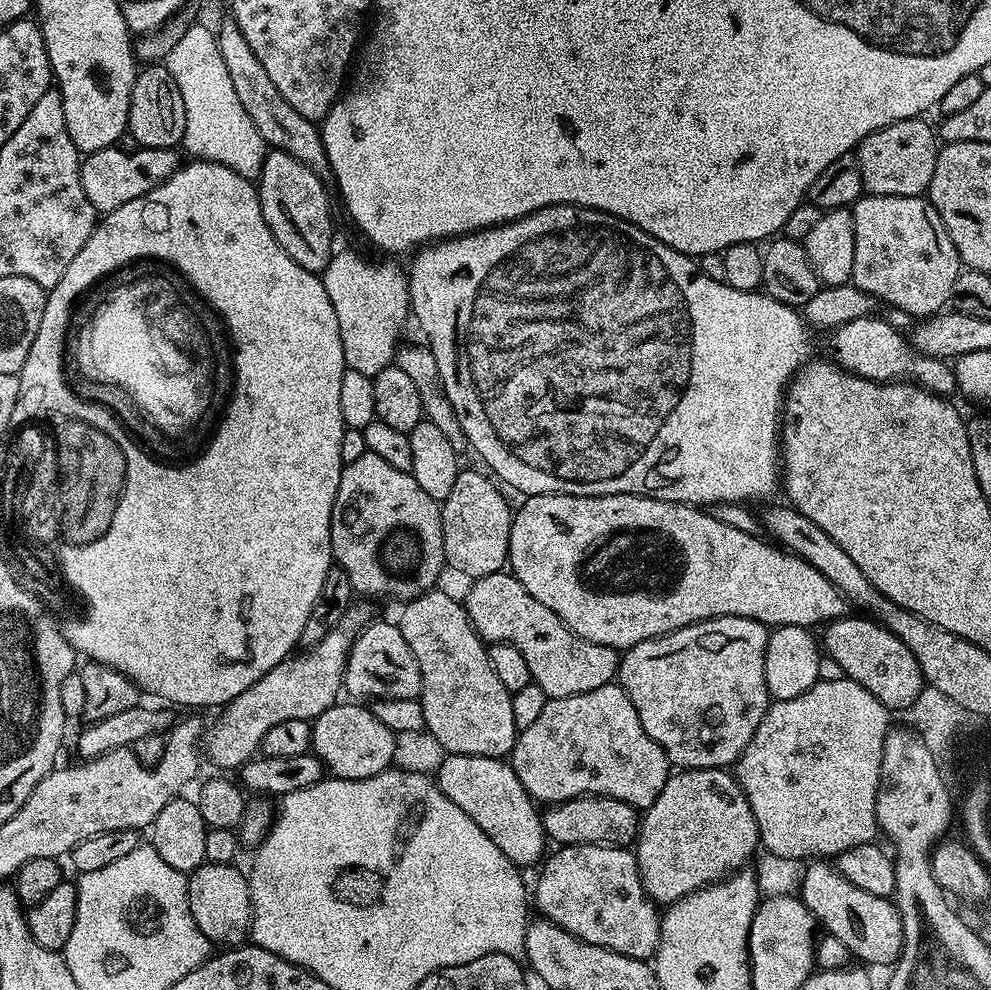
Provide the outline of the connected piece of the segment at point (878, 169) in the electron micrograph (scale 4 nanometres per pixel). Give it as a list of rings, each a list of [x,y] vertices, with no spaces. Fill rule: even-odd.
[[[927,119],[899,120],[885,128],[879,128],[865,140],[860,141],[854,155],[864,183],[865,193],[874,196],[924,196],[930,186],[930,178],[934,178],[934,162],[938,151],[938,136],[927,124]]]

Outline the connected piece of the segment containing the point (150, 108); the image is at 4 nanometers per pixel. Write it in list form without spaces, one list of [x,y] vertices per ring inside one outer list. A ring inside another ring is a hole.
[[[152,62],[141,67],[136,73],[136,81],[130,94],[130,110],[126,131],[134,134],[144,150],[172,150],[184,138],[186,130],[186,106],[182,106],[182,94],[178,82],[170,74],[167,66]]]

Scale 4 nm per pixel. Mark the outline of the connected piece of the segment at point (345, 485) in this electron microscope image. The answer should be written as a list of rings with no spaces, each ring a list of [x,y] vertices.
[[[367,451],[362,458],[340,469],[338,494],[332,511],[332,559],[346,570],[353,593],[389,596],[407,602],[437,587],[440,571],[445,571],[440,504],[413,478],[411,472],[394,470],[378,454]]]

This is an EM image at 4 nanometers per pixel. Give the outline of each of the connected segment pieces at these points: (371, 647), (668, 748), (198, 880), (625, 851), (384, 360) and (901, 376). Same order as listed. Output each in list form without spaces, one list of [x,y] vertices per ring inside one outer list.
[[[376,620],[365,624],[356,636],[346,662],[343,691],[360,702],[389,700],[390,698],[417,699],[420,695],[420,671],[414,650],[406,646],[399,623]]]
[[[719,616],[691,624],[685,628],[679,628],[673,632],[667,632],[665,636],[655,636],[646,642],[638,642],[620,656],[618,683],[630,698],[630,702],[634,702],[634,710],[638,710],[638,718],[642,718],[642,730],[646,730],[646,734],[650,734],[650,738],[654,738],[654,742],[658,742],[658,746],[662,746],[669,765],[680,770],[689,768],[727,769],[739,760],[748,743],[754,738],[754,730],[758,730],[762,718],[768,712],[770,695],[766,686],[765,665],[769,633],[769,629],[757,620],[741,616]]]
[[[235,863],[200,864],[187,873],[190,914],[202,934],[216,946],[240,946],[249,939],[252,927],[252,886]]]
[[[565,844],[555,851],[539,869],[541,872],[536,880],[536,892],[534,888],[535,911],[537,908],[540,911],[537,913],[543,919],[552,921],[586,943],[617,951],[630,958],[651,961],[660,941],[662,912],[644,889],[635,851],[631,847],[614,844]]]
[[[333,251],[322,279],[334,314],[338,314],[338,334],[342,338],[344,363],[358,374],[374,377],[393,363],[400,331],[410,320],[408,274],[396,264],[370,264],[356,252]]]
[[[871,315],[846,322],[835,329],[834,336],[836,336],[835,363],[856,376],[881,382],[900,382],[907,378],[937,394],[952,394],[957,391],[953,369],[943,359],[924,356],[915,351],[906,339],[905,333],[888,325],[883,318]]]

